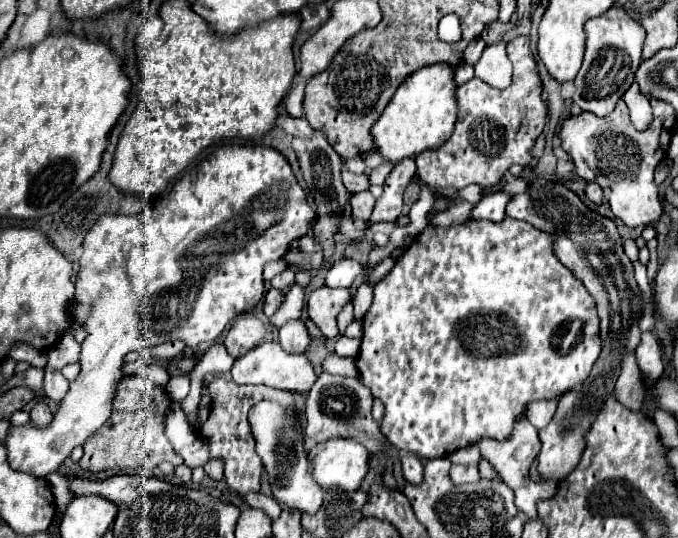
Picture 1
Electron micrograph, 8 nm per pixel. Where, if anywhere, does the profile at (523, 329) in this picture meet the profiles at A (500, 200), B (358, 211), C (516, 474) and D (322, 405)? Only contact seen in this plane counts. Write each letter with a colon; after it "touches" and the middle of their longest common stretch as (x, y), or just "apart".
A: touches (487, 219)
B: apart
C: touches (506, 438)
D: touches (366, 387)

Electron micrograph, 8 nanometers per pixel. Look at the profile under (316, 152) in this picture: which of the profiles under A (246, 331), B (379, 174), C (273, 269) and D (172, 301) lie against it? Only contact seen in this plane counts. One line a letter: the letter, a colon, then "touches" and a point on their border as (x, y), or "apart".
A: apart
B: apart
C: apart
D: touches (315, 219)

